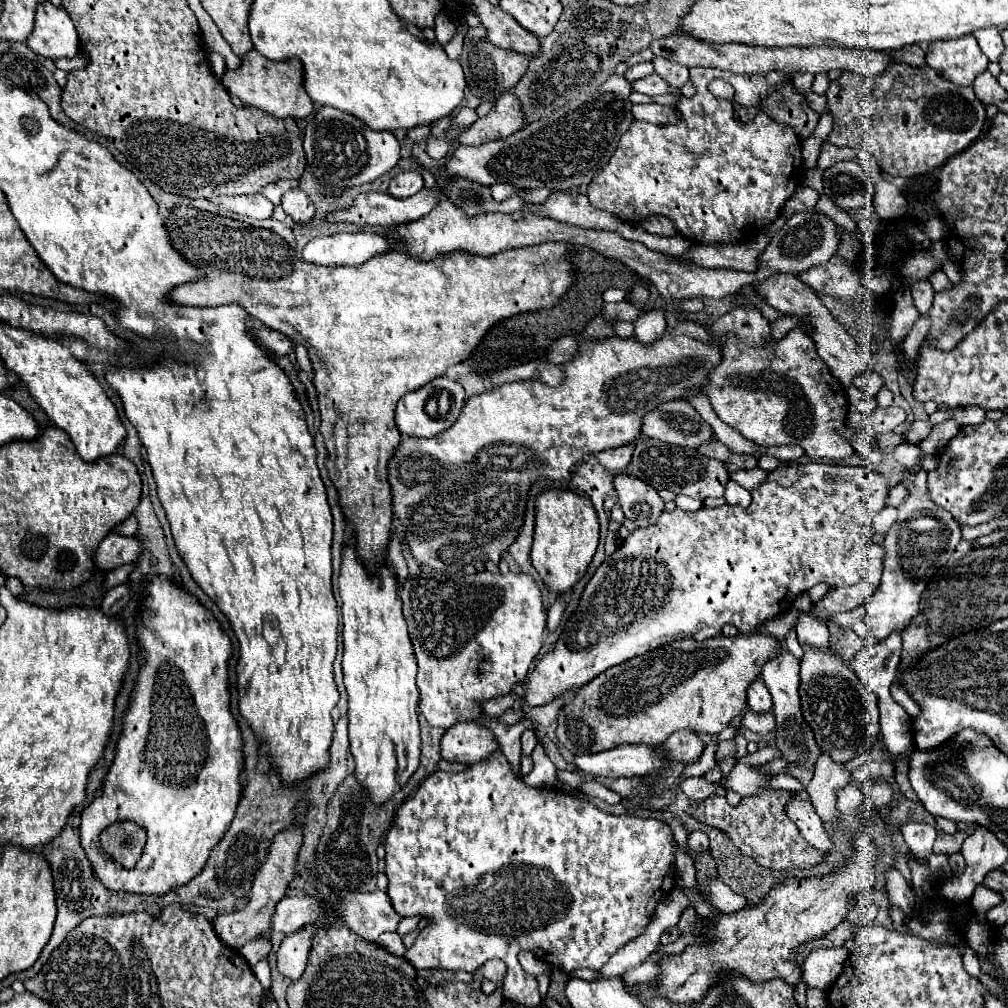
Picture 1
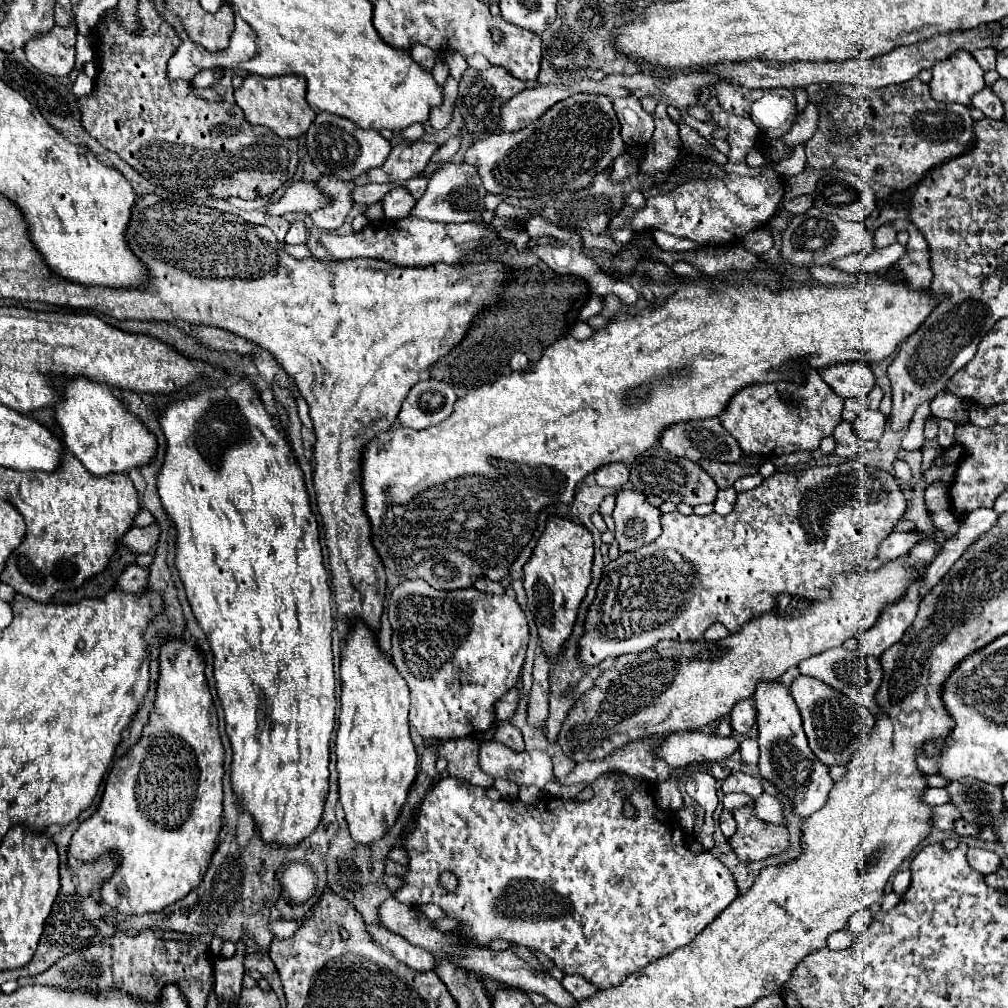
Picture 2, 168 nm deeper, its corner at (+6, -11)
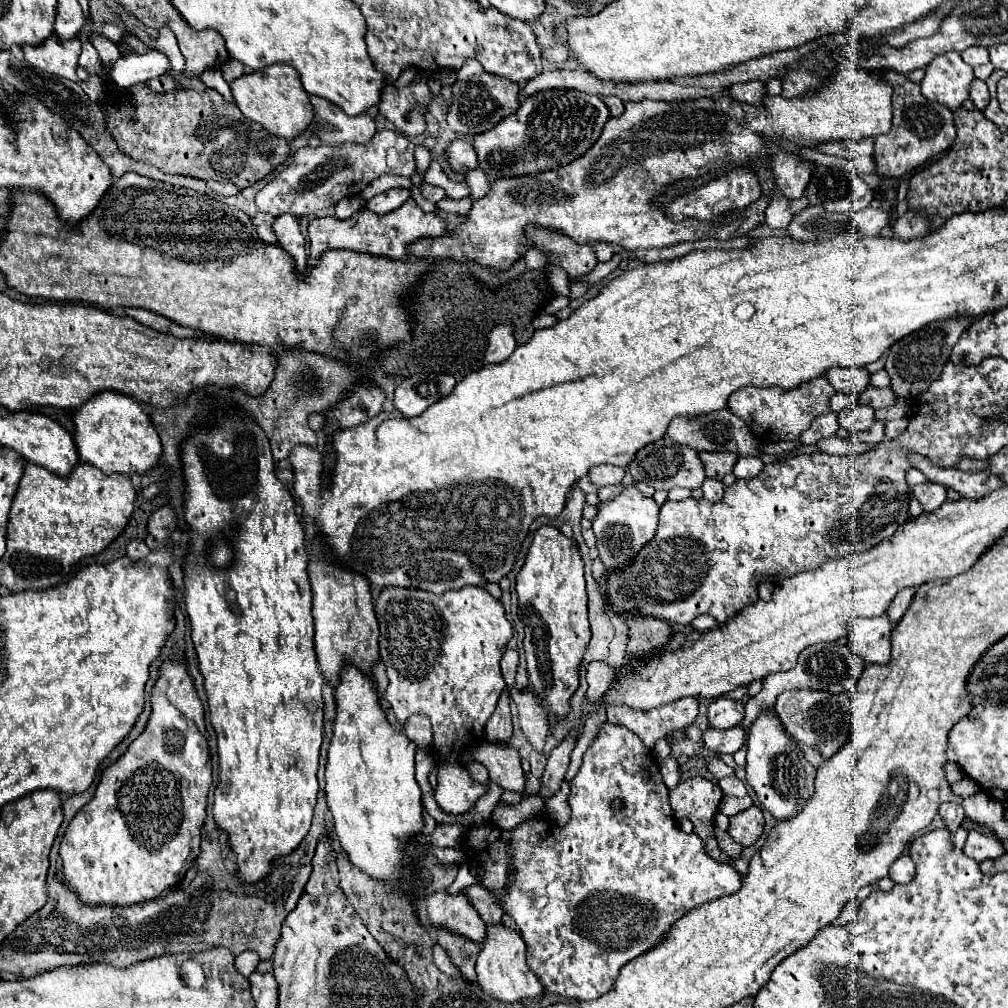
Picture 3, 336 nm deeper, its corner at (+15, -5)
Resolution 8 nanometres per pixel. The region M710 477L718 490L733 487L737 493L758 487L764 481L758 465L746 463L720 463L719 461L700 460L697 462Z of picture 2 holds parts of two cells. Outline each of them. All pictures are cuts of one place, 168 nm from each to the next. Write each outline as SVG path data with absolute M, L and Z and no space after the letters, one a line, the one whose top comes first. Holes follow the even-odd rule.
M700 460L697 462L710 477L712 477L718 490L733 487L735 481L745 475L759 473L758 465L746 465L746 463L720 463L719 461Z
M760 472L754 475L745 475L744 477L737 479L733 486L737 493L748 491L750 489L754 489L754 487L758 487L758 485L761 485L764 478L765 477L763 475L760 475Z

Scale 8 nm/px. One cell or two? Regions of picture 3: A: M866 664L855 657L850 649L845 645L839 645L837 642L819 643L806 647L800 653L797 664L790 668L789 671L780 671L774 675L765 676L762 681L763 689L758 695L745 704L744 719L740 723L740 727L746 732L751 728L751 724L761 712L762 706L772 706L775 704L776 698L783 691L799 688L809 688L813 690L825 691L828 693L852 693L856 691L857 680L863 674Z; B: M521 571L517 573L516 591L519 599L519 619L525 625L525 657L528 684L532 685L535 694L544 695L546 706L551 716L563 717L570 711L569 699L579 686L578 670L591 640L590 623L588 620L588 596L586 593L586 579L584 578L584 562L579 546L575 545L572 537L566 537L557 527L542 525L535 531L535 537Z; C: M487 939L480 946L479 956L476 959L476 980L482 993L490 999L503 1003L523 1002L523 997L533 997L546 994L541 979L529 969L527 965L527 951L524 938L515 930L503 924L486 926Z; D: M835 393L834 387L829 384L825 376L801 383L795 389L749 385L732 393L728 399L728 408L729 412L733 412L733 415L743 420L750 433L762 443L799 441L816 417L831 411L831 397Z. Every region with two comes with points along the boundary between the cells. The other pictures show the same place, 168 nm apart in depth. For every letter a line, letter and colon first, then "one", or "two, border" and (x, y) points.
A: one
B: one
C: one
D: one

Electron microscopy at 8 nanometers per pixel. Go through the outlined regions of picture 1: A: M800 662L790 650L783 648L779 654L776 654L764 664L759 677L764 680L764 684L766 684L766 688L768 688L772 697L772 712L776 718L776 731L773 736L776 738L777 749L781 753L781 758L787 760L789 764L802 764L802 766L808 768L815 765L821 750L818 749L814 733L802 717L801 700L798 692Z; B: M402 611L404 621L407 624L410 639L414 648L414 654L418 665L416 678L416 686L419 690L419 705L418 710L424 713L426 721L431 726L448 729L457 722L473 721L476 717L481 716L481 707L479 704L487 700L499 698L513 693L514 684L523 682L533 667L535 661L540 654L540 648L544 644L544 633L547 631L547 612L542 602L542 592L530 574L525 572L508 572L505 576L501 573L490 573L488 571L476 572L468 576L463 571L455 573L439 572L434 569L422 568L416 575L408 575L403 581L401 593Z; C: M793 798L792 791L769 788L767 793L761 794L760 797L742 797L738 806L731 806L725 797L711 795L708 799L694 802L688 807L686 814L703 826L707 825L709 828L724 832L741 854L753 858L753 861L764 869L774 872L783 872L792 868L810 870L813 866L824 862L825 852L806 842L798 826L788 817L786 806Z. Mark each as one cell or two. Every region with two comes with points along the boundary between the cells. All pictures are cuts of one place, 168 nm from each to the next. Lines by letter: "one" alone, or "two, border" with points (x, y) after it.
A: one
B: one
C: one

